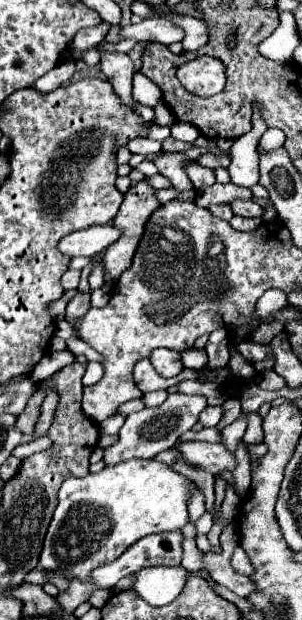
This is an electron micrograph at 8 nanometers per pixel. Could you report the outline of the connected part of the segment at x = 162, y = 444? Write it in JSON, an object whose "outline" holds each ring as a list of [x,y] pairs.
{"outline":[[[171,393],[159,407],[141,409],[137,413],[127,415],[127,419],[119,431],[119,441],[105,449],[105,457],[103,457],[105,463],[117,465],[117,463],[123,463],[129,459],[153,459],[159,451],[171,449],[179,441],[179,435],[189,431],[199,421],[199,413],[205,407],[207,407],[207,401],[201,395]]]}

